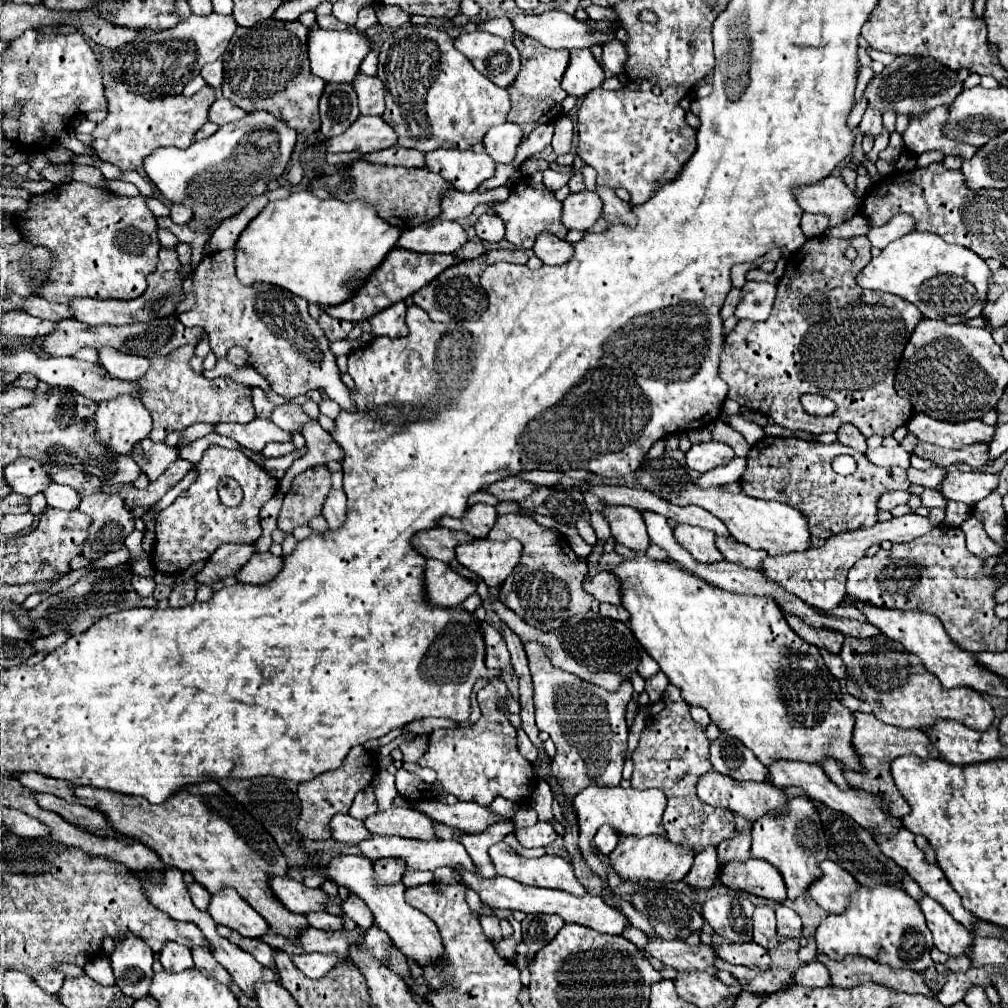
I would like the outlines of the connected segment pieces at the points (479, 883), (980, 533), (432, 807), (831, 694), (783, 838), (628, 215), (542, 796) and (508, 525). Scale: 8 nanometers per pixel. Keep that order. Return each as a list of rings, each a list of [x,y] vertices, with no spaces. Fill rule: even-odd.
[[[462,870],[462,884],[466,884],[468,888],[476,890],[478,896],[482,898],[482,902],[490,904],[492,908],[510,908],[510,910],[520,910],[526,914],[558,914],[562,916],[564,922],[572,922],[572,924],[580,924],[586,928],[592,928],[596,932],[602,934],[622,934],[624,928],[630,924],[626,920],[624,914],[620,914],[618,910],[614,910],[612,906],[608,906],[602,898],[596,896],[572,896],[568,892],[558,892],[558,890],[548,890],[548,888],[532,888],[532,886],[524,886],[524,884],[516,884],[516,880],[508,880],[508,878],[482,878],[470,872]]]
[[[970,516],[960,528],[966,532],[966,546],[974,556],[980,556],[984,560],[984,558],[990,558],[990,556],[998,558],[998,556],[1004,554],[1004,548],[988,538],[982,524],[974,516]]]
[[[424,800],[418,804],[418,810],[440,824],[446,824],[464,832],[484,832],[488,826],[504,820],[494,816],[490,808],[484,808],[476,802],[456,802],[454,806],[448,806],[438,800]]]
[[[636,554],[634,560],[624,560],[616,568],[612,568],[612,572],[622,582],[622,606],[630,612],[630,628],[632,628],[634,636],[644,646],[644,650],[658,662],[660,670],[668,676],[670,684],[674,684],[680,690],[680,694],[684,696],[684,702],[688,702],[690,706],[704,708],[710,714],[710,720],[718,726],[720,732],[740,740],[746,748],[750,748],[762,760],[762,764],[766,768],[768,768],[768,764],[772,764],[776,760],[798,760],[798,762],[808,762],[808,764],[820,764],[826,758],[836,760],[838,764],[842,764],[844,770],[860,772],[864,768],[860,764],[860,758],[858,758],[858,754],[854,750],[854,744],[852,744],[854,716],[838,700],[838,694],[840,694],[838,680],[828,672],[828,668],[826,668],[818,648],[812,648],[812,644],[804,644],[796,636],[796,632],[788,626],[788,622],[786,622],[784,614],[780,612],[780,608],[776,608],[776,604],[772,604],[772,600],[764,600],[760,596],[744,596],[744,594],[734,594],[734,592],[726,592],[726,590],[720,590],[720,588],[712,588],[704,580],[700,580],[700,578],[696,578],[692,574],[682,572],[676,564],[650,560],[646,554]]]
[[[798,796],[788,800],[788,812],[768,814],[754,822],[752,826],[752,850],[750,854],[758,860],[770,862],[784,878],[788,888],[788,898],[796,900],[820,878],[820,862],[828,858],[826,840],[820,816],[810,798]]]
[[[598,186],[596,194],[604,202],[604,214],[602,216],[608,222],[608,226],[614,226],[614,224],[636,226],[636,216],[632,212],[632,206],[628,202],[622,202],[620,198],[616,198],[616,194],[614,194],[612,188]]]
[[[538,781],[536,784],[536,812],[538,819],[542,822],[552,824],[556,833],[564,835],[564,827],[554,818],[552,814],[553,794],[550,785],[546,781]]]
[[[504,514],[498,516],[488,536],[492,540],[520,540],[524,546],[522,558],[518,566],[512,570],[512,574],[508,576],[508,580],[504,580],[498,600],[508,608],[512,608],[518,616],[524,616],[528,624],[548,632],[560,628],[560,624],[566,618],[590,610],[594,598],[580,586],[588,572],[586,558],[576,556],[570,544],[566,542],[566,538],[558,530],[544,528],[530,516]]]

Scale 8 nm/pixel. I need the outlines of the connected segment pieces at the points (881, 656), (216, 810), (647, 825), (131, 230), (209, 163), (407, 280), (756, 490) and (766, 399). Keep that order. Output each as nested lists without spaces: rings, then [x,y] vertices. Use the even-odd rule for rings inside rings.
[[[848,636],[844,640],[840,658],[848,668],[848,694],[870,704],[874,716],[884,724],[928,732],[936,720],[956,720],[976,732],[984,732],[994,720],[994,710],[982,698],[982,694],[972,688],[944,688],[940,680],[936,680],[936,676],[924,668],[916,654],[910,654],[900,642],[886,636],[878,636],[874,640],[856,640]]]
[[[218,782],[186,786],[182,792],[158,806],[150,804],[142,796],[128,796],[92,786],[76,786],[74,794],[78,798],[98,800],[98,810],[112,820],[114,830],[126,836],[136,836],[136,840],[148,844],[168,868],[190,872],[210,894],[216,894],[222,888],[234,888],[276,934],[294,940],[310,926],[304,914],[294,914],[284,908],[268,884],[272,876],[286,876],[288,870],[288,862],[278,844],[268,830]]]
[[[596,786],[584,788],[574,798],[574,808],[578,814],[579,848],[588,866],[606,882],[604,862],[591,849],[594,834],[604,824],[610,824],[612,828],[616,828],[620,836],[640,836],[640,838],[650,836],[650,834],[666,836],[666,830],[662,826],[664,806],[666,806],[666,796],[660,790],[636,790],[636,788],[620,788],[620,786],[618,788],[596,788]]]
[[[68,182],[46,194],[30,196],[28,210],[14,222],[24,240],[54,252],[54,268],[38,292],[56,304],[70,304],[74,298],[138,298],[146,290],[146,276],[158,264],[158,226],[144,196],[126,198],[84,182]]]
[[[252,112],[242,120],[224,124],[206,140],[190,148],[158,148],[144,158],[144,170],[154,186],[170,204],[184,204],[192,210],[190,230],[216,228],[222,220],[232,218],[254,196],[266,194],[268,182],[282,176],[296,144],[296,132],[270,112]]]
[[[394,248],[382,260],[380,268],[376,268],[376,272],[372,272],[372,276],[360,288],[360,292],[356,292],[356,296],[352,296],[352,300],[346,300],[346,304],[322,306],[322,310],[326,314],[330,314],[332,318],[340,318],[340,320],[348,320],[348,322],[368,320],[376,312],[388,308],[388,306],[392,306],[392,304],[396,304],[400,300],[406,300],[416,290],[424,288],[424,284],[428,284],[430,280],[434,280],[440,272],[444,272],[444,268],[448,268],[448,266],[452,266],[456,262],[458,262],[458,258],[454,258],[452,254],[418,254],[418,252]]]
[[[762,438],[758,440],[748,454],[748,466],[740,478],[744,494],[760,500],[778,500],[792,508],[798,508],[808,518],[810,534],[828,538],[832,534],[848,532],[862,526],[876,524],[876,500],[890,490],[906,490],[912,496],[924,500],[926,508],[946,508],[948,500],[936,492],[908,482],[906,470],[902,468],[880,468],[868,462],[868,458],[848,448],[840,442],[820,444],[800,438]],[[840,454],[850,454],[858,468],[852,476],[838,476],[832,470],[832,458]]]
[[[816,236],[788,258],[782,278],[778,280],[778,294],[774,308],[764,322],[740,320],[726,336],[720,354],[720,378],[728,384],[728,398],[740,406],[748,406],[788,430],[804,430],[810,434],[836,432],[840,424],[854,424],[866,438],[872,434],[892,436],[898,426],[912,418],[912,404],[894,392],[894,374],[916,324],[922,320],[920,310],[892,294],[864,290],[856,284],[856,274],[870,262],[870,240],[866,236],[842,240]],[[852,244],[858,252],[854,260],[844,256],[846,246]],[[802,394],[820,394],[836,402],[838,410],[832,416],[812,416],[802,404]]]

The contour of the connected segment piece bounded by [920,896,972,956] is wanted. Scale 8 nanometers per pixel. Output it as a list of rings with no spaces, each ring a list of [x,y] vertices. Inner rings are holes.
[[[930,896],[922,898],[920,908],[934,936],[934,946],[948,956],[964,956],[972,944],[972,934]]]

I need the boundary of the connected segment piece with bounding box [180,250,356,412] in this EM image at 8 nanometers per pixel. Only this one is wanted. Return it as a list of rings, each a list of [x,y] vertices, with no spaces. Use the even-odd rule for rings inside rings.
[[[220,250],[204,256],[194,272],[194,296],[194,310],[180,314],[180,322],[184,326],[204,328],[216,358],[224,358],[232,346],[248,348],[256,372],[262,374],[272,390],[286,400],[324,388],[330,400],[338,402],[346,412],[356,412],[350,390],[340,380],[330,340],[308,314],[308,302],[304,298],[272,284],[240,284],[234,272],[234,250]]]

